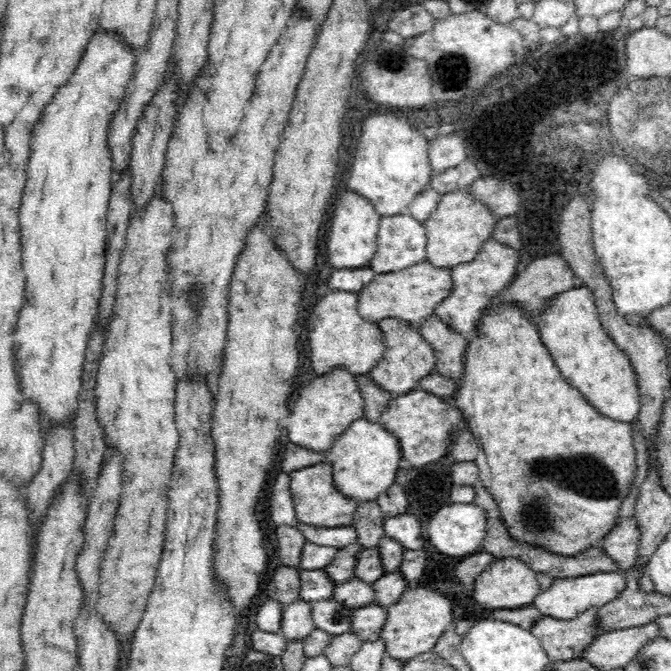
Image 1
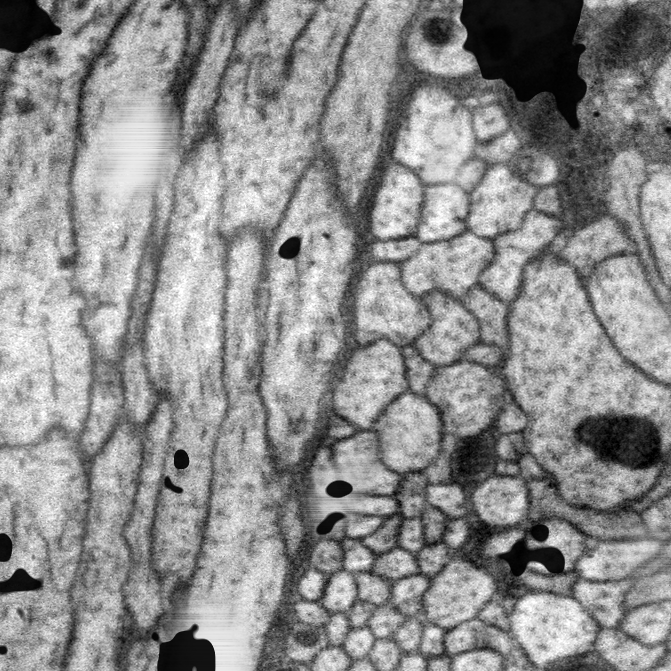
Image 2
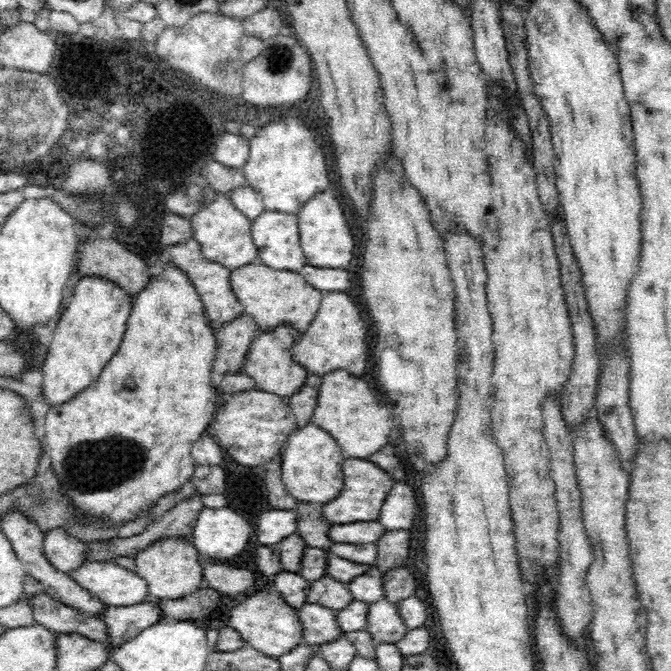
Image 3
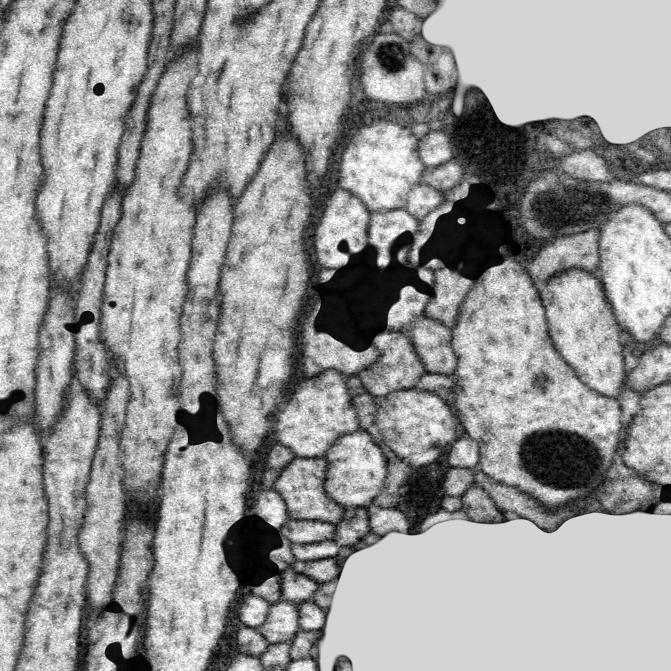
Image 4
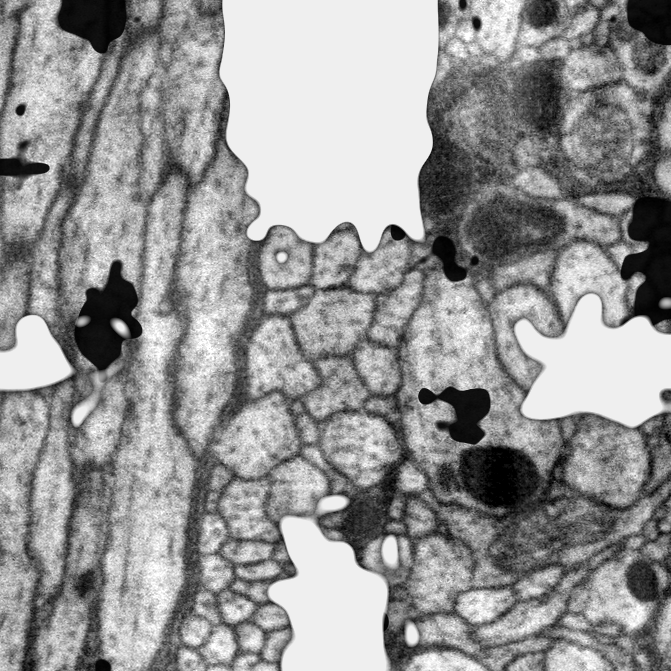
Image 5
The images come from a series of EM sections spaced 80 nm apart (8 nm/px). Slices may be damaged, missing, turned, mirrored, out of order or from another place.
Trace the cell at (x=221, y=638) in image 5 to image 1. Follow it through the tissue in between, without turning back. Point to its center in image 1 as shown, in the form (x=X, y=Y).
(x=298, y=622)

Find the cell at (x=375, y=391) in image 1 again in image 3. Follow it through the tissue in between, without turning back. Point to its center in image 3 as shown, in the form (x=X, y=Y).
(x=302, y=402)

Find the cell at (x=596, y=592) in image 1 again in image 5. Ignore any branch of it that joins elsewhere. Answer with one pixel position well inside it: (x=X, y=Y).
(x=478, y=607)

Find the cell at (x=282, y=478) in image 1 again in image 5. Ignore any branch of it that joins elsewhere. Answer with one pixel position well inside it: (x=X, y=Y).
(x=212, y=532)

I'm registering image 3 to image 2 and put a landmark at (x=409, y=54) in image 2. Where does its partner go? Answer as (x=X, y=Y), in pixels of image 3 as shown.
(x=308, y=83)

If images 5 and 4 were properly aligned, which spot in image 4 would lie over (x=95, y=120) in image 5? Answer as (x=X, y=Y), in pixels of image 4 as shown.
(x=146, y=100)

